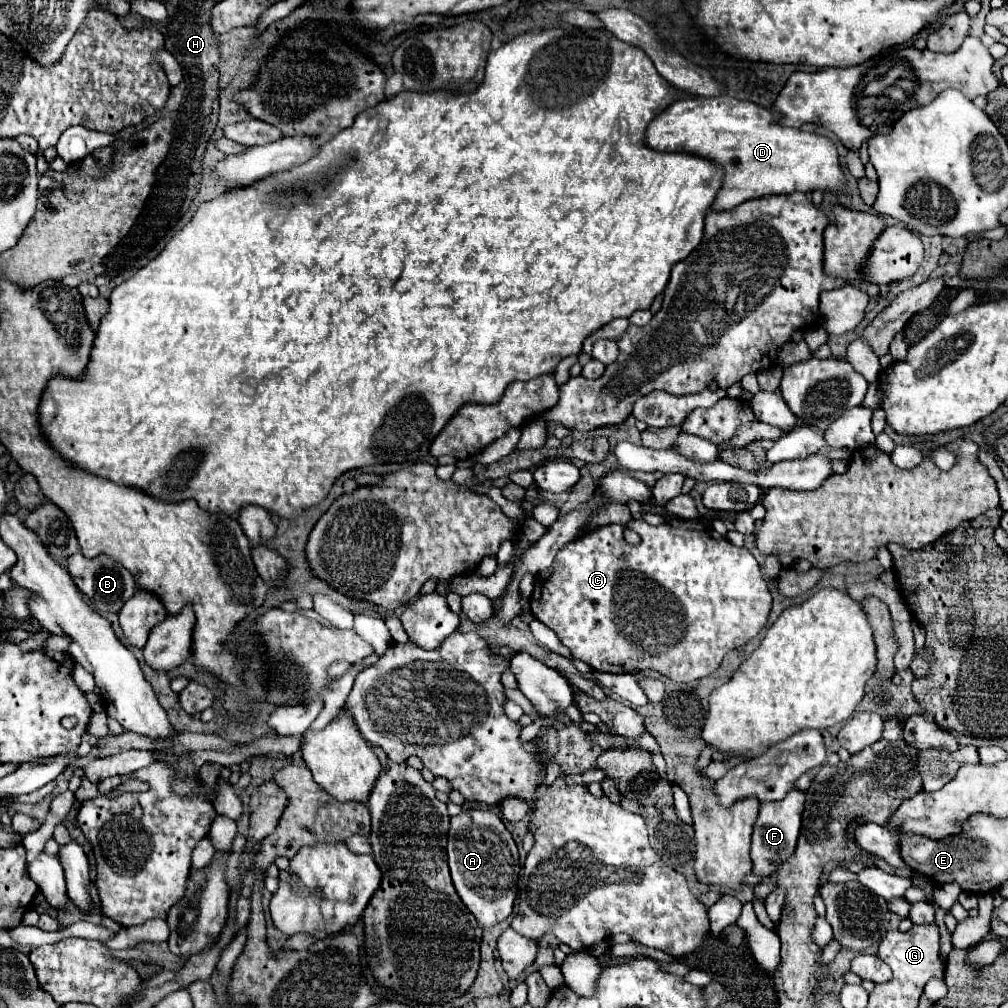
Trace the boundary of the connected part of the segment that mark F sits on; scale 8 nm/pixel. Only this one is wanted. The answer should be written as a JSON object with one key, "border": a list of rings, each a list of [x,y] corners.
{"border":[[[793,788],[787,792],[783,800],[777,802],[763,802],[757,822],[753,826],[753,840],[751,840],[751,860],[753,860],[753,874],[757,876],[769,876],[773,868],[781,862],[785,862],[797,844],[799,828],[801,828],[801,814],[805,804],[805,792]]]}

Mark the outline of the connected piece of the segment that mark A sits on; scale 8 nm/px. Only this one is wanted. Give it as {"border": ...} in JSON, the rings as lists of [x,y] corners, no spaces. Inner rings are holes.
{"border":[[[467,810],[451,818],[447,858],[455,890],[481,926],[495,926],[513,912],[519,880],[517,846],[503,820],[491,810]]]}

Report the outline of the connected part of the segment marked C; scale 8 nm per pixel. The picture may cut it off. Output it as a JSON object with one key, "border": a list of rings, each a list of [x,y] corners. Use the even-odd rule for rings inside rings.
{"border":[[[629,520],[627,526],[609,524],[609,526],[595,528],[595,530],[587,532],[583,538],[565,544],[561,548],[561,552],[557,552],[551,568],[547,568],[535,576],[535,588],[531,594],[531,614],[557,634],[561,644],[571,650],[573,658],[583,660],[597,672],[601,670],[601,672],[621,674],[621,672],[639,672],[639,670],[651,668],[675,682],[693,682],[693,680],[699,680],[699,678],[715,672],[719,668],[723,656],[729,650],[735,650],[735,648],[747,644],[751,638],[755,638],[765,628],[769,610],[771,610],[771,594],[761,576],[761,568],[759,568],[757,560],[751,556],[751,552],[747,548],[733,546],[725,536],[717,534],[713,528],[699,528],[685,520],[669,520],[659,526],[651,526],[645,520]],[[625,528],[635,530],[641,536],[641,542],[629,544],[623,536]]]}

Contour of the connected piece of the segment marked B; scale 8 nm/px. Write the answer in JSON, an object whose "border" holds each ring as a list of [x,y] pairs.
{"border":[[[77,552],[69,556],[69,574],[73,576],[77,588],[103,612],[119,612],[125,600],[129,600],[129,596],[133,596],[133,592],[137,590],[135,576],[107,554],[101,554],[97,558],[85,558],[81,552]]]}

